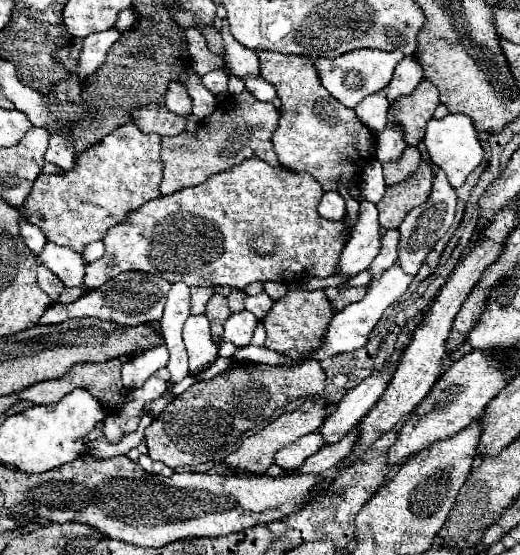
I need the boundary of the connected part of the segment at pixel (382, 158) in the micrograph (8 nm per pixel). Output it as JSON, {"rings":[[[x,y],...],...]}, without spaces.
{"rings":[[[385,129],[377,135],[377,161],[379,163],[395,163],[403,155],[405,143],[399,129]]]}

